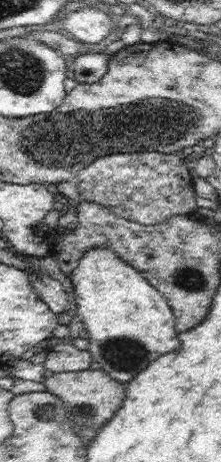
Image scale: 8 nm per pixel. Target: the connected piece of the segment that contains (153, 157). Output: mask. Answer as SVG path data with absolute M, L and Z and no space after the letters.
M162 152L117 153L94 160L79 171L74 182L80 198L108 207L115 214L143 225L159 224L175 215L195 212L196 192L183 154Z

